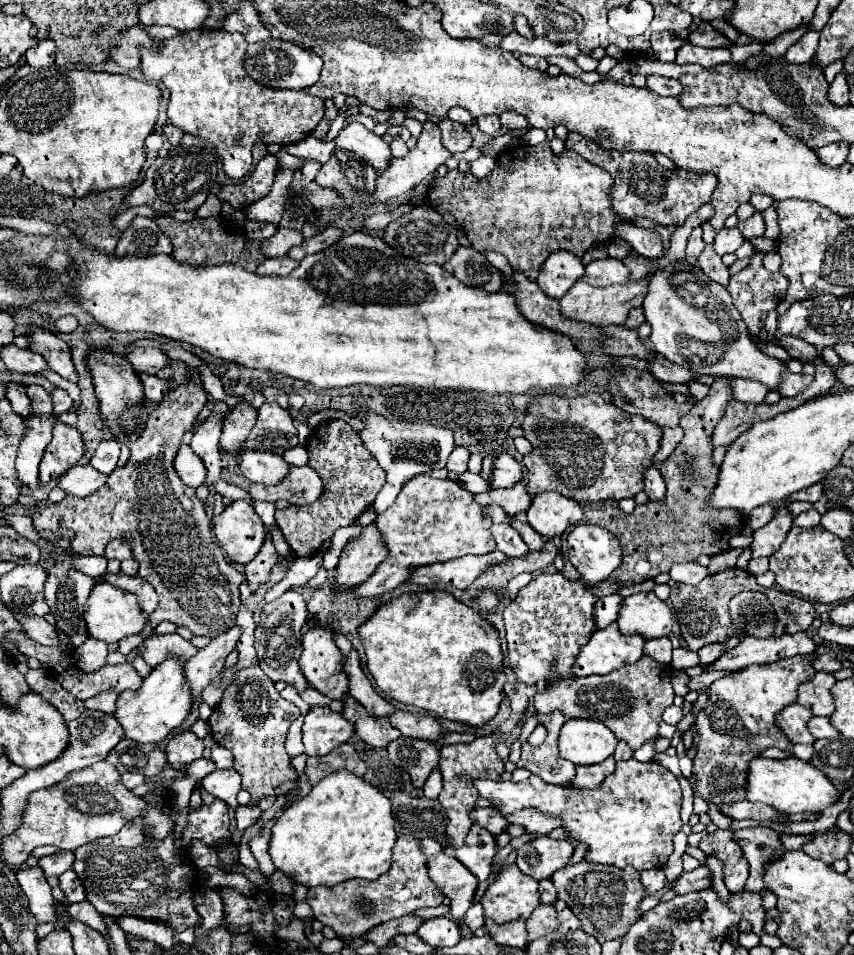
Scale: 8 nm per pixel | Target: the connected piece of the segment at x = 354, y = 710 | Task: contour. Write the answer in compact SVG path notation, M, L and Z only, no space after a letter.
M346 694L342 702L344 702L344 710L342 710L344 718L354 722L356 734L372 748L386 748L388 742L400 736L400 732L394 730L386 718L372 716L366 708L362 708L360 702L356 702L352 694Z

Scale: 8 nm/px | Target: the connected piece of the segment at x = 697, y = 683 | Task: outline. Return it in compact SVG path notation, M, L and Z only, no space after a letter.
M712 670L712 672L702 672L700 676L694 676L690 682L688 682L688 688L690 690L706 690L714 680L726 676L726 672L720 672L720 670Z

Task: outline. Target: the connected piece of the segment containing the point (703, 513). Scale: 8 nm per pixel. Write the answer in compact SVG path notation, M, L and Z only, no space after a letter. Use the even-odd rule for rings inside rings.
M716 376L714 382L710 384L710 392L706 398L698 400L692 408L692 412L688 412L682 420L680 420L680 426L684 428L684 438L682 442L678 444L678 448L672 452L672 456L664 462L664 464L658 464L660 472L662 472L662 478L666 480L666 486L668 486L668 492L666 492L666 500L664 502L646 502L642 506L636 506L636 510L632 514L624 514L620 508L618 508L618 502L612 502L612 500L604 500L604 502L586 502L584 504L584 522L586 524L596 524L600 528L606 528L608 532L612 532L618 540L620 540L620 546L622 546L622 566L608 578L604 580L596 594L598 596L608 596L608 594L616 594L620 592L624 586L628 584L634 584L634 582L644 582L646 578L656 578L658 574L662 572L668 572L672 568L674 562L694 562L700 554L708 554L708 556L714 556L718 552L724 552L728 550L728 540L736 534L742 532L744 528L744 520L738 512L734 510L714 510L714 508L708 508L706 506L706 498L710 494L710 490L714 488L716 484L716 474L718 474L718 466L712 464L712 446L710 446L710 436L712 436L712 430L714 426L718 424L718 420L722 418L724 414L724 408L726 404L732 400L732 382L734 378L732 376ZM640 560L648 560L650 562L650 570L640 574L636 572L636 564Z

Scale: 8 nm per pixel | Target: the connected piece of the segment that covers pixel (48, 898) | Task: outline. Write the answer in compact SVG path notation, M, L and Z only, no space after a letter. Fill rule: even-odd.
M26 868L20 870L16 874L18 884L22 886L24 894L28 896L28 910L34 914L38 924L46 924L46 922L54 922L56 914L54 914L54 898L50 894L50 886L42 874L42 870L36 868Z

